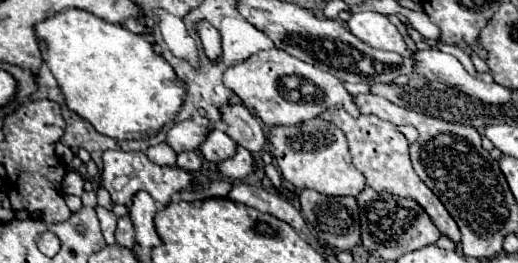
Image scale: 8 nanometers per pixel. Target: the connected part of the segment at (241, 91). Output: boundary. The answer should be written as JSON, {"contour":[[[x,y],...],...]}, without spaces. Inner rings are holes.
{"contour":[[[278,48],[256,52],[246,62],[226,68],[224,84],[242,100],[246,108],[254,110],[256,116],[266,126],[300,124],[304,120],[316,118],[328,108],[342,108],[354,118],[360,116],[356,104],[352,102],[352,94],[346,92],[346,88],[336,76],[312,64],[306,64]],[[284,78],[286,78],[286,84],[284,84]]]}

